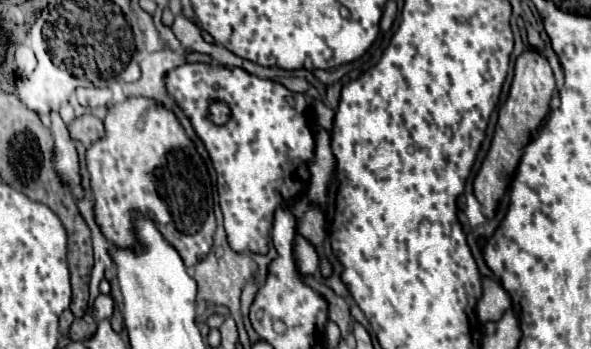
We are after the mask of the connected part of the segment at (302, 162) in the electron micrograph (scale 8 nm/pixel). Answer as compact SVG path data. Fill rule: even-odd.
M186 63L176 67L166 75L168 93L178 101L184 109L188 119L192 121L196 133L206 143L206 149L212 157L214 169L218 173L218 195L220 207L224 213L224 227L228 233L228 243L234 251L256 251L266 253L268 249L268 235L272 227L272 215L278 205L288 205L296 195L306 191L310 173L308 161L314 157L314 137L310 129L310 105L302 93L292 93L284 85L260 79L256 75L246 73L244 69L232 67L224 69L216 63ZM210 101L224 101L232 117L226 125L214 125L208 117Z

